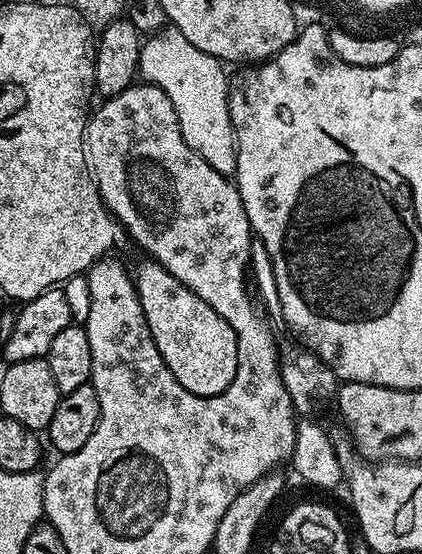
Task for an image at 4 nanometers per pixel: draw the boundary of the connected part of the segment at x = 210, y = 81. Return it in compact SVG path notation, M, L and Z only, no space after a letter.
M171 26L151 33L140 46L139 75L147 83L158 85L166 98L170 98L186 146L190 146L198 158L210 162L218 174L232 178L236 175L236 131L230 122L228 105L230 76L224 73L224 68L217 56L198 50L194 42Z

